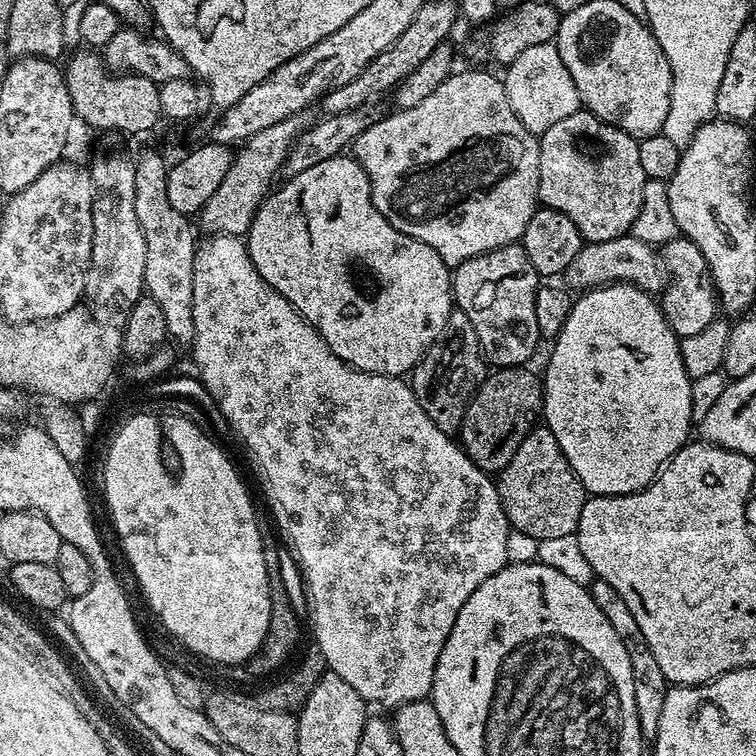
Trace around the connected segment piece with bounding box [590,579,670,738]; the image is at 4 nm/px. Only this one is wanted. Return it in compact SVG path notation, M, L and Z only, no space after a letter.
M593 579L590 591L594 602L598 602L598 610L602 610L602 614L606 614L610 626L614 626L614 630L618 630L618 638L622 638L622 642L626 646L626 654L630 658L630 666L634 674L634 706L638 710L640 734L645 738L655 737L658 730L658 714L662 714L662 705L666 702L666 694L670 687L668 680L662 674L662 670L658 670L658 662L654 658L653 652L650 651L646 637L642 634L642 630L638 630L638 622L634 622L634 614L630 614L626 602L622 602L618 590L614 590L614 586L610 586L610 582Z

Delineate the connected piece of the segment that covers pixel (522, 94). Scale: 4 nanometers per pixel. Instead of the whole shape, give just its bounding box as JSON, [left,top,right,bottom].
[502,43,581,134]

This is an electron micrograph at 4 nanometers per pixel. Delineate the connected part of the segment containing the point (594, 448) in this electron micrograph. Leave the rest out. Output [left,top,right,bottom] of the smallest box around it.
[542,284,694,496]

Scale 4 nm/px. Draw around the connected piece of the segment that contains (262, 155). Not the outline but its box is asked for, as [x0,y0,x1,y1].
[198,110,314,237]

